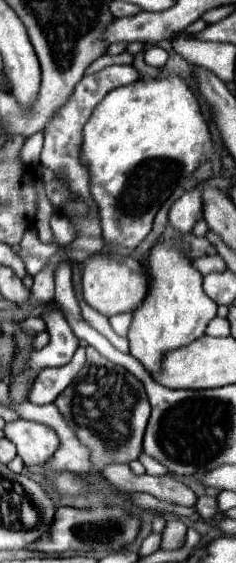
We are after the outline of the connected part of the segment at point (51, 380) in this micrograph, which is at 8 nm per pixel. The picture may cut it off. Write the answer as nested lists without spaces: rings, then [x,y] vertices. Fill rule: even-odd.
[[[80,347],[68,365],[64,365],[60,369],[44,369],[32,387],[30,401],[36,405],[52,403],[58,397],[58,393],[76,377],[76,373],[82,369],[84,361],[86,361],[86,355],[84,355],[84,349]]]

